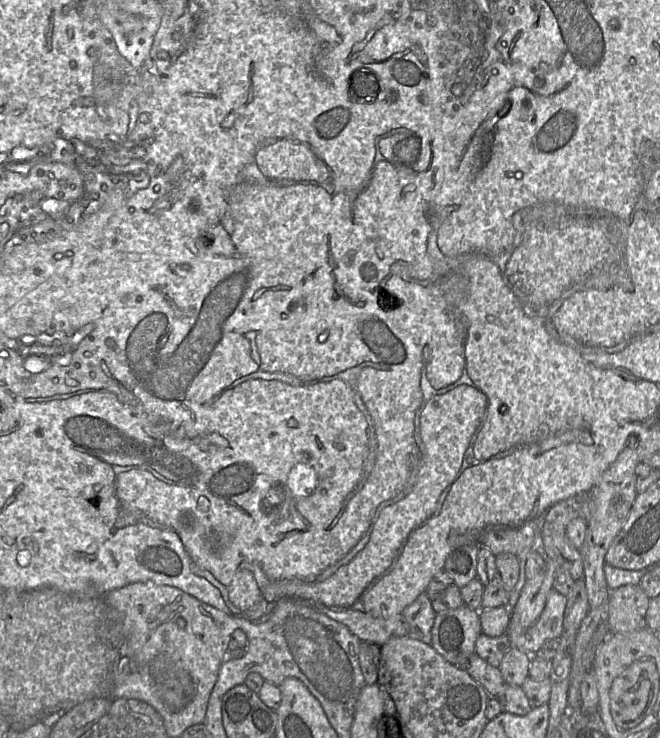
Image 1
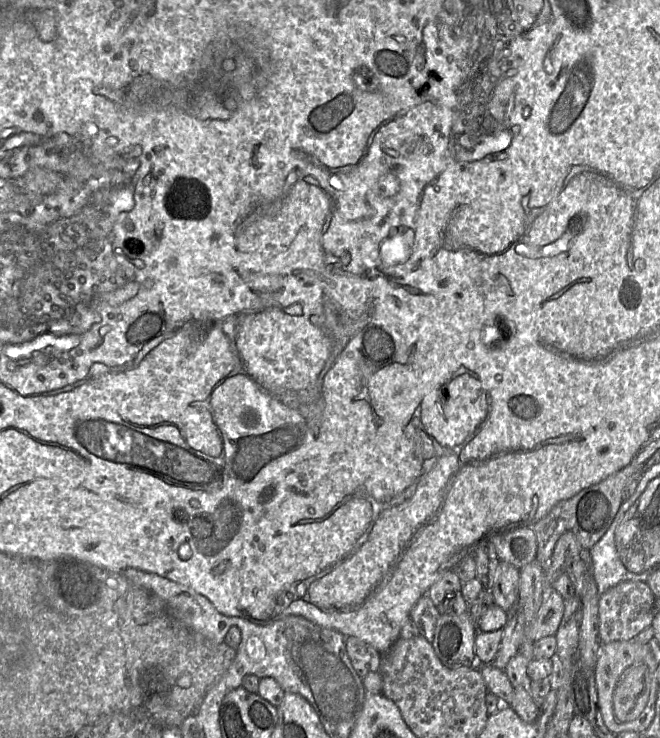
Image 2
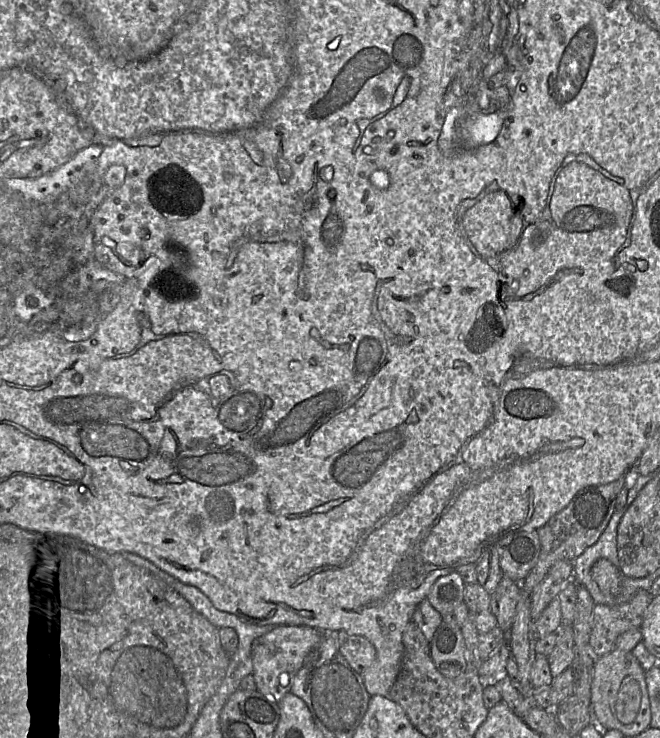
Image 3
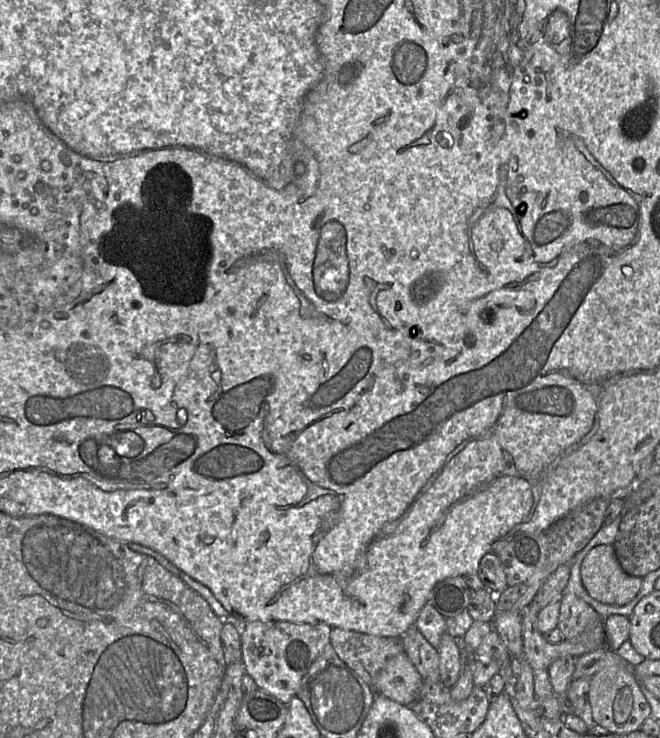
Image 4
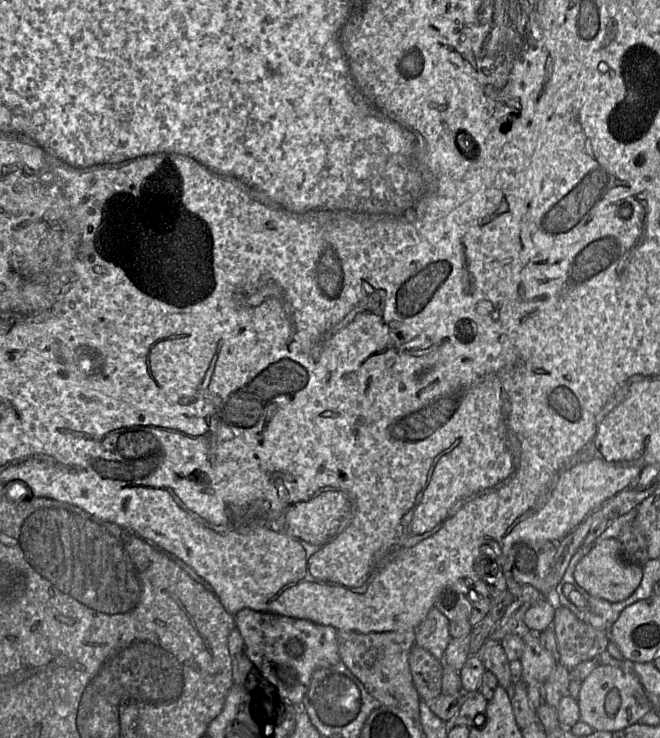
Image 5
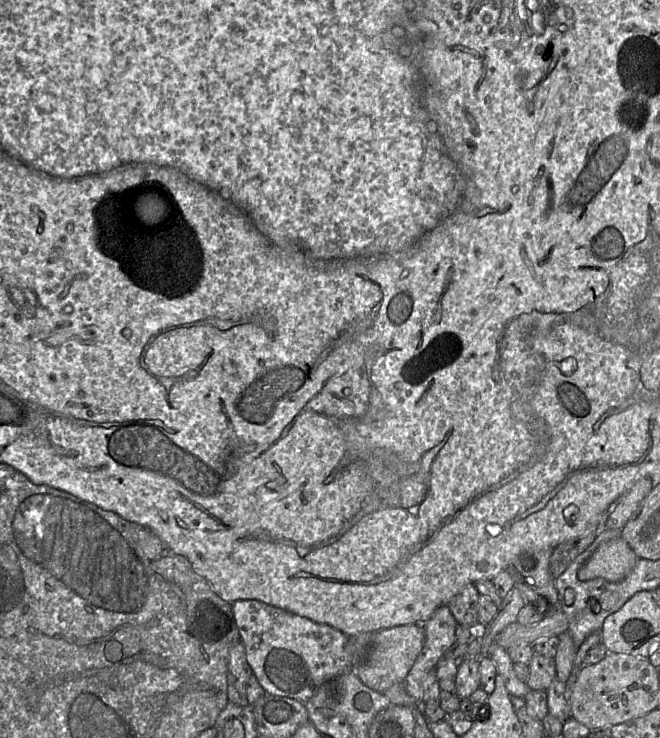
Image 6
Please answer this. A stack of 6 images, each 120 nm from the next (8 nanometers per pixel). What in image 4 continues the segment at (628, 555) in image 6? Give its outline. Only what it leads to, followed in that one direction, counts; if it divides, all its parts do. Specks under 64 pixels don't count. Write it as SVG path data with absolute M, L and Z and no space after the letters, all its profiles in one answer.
M613 545L594 547L581 565L581 580L588 594L610 605L625 605L639 592L642 578L628 575L621 568Z

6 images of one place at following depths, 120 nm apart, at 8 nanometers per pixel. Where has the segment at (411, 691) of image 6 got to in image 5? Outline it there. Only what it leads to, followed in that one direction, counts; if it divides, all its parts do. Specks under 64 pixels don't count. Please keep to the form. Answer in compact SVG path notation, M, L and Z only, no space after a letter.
M433 606L415 629L415 645L426 649L441 661L452 639L449 626L448 618Z

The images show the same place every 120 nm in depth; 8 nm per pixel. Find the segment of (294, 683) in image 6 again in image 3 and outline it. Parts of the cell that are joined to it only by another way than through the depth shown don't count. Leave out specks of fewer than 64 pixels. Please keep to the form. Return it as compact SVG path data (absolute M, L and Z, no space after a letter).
M278 625L252 643L252 674L256 689L276 702L290 692L294 678L310 651L321 641L322 631L304 625Z

